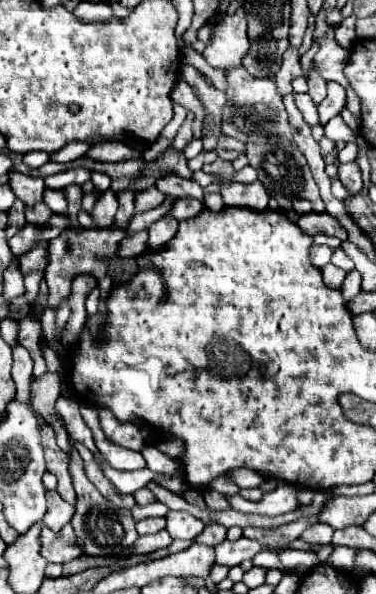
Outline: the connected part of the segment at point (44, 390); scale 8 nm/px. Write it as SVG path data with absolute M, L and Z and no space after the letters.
M45 373L41 379L33 379L31 393L33 393L33 405L31 405L33 413L43 415L45 421L55 427L57 445L69 455L73 449L67 441L67 431L63 429L63 423L59 421L59 417L55 415L55 409L53 409L57 397L61 395L61 377L59 377L59 373Z

